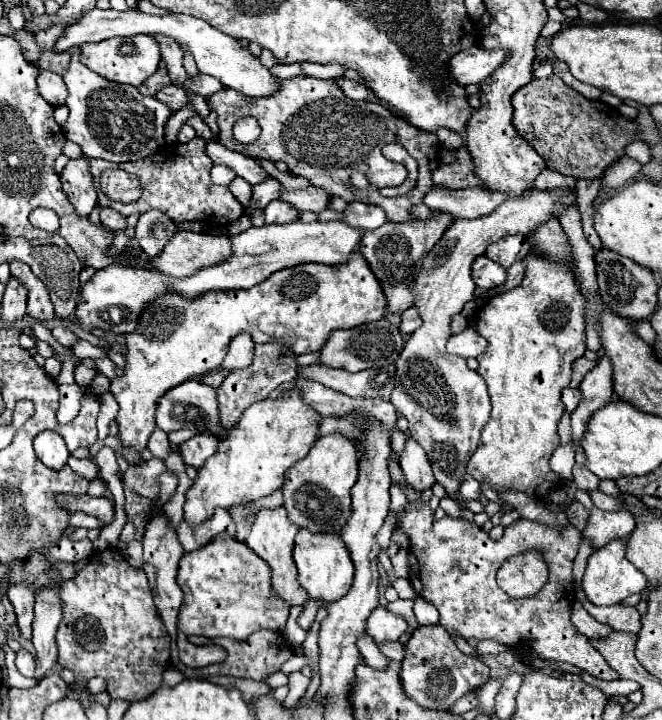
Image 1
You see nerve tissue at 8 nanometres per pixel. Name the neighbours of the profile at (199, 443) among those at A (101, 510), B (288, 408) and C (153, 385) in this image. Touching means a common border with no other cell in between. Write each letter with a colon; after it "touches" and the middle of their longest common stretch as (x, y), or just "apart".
A: apart
B: touches (211, 455)
C: apart

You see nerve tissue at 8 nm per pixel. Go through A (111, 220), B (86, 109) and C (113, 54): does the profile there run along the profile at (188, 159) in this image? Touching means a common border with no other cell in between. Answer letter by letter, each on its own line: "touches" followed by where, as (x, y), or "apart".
A: touches (115, 210)
B: touches (126, 161)
C: apart

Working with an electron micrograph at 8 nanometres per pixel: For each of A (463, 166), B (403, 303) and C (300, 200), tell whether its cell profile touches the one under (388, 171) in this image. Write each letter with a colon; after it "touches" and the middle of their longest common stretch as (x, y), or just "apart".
A: touches (433, 172)
B: touches (401, 221)
C: touches (322, 188)

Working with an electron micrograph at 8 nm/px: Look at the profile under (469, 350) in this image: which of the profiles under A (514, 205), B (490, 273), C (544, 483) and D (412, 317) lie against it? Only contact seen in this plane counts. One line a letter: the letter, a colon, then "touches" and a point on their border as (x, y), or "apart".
A: touches (452, 353)
B: apart
C: touches (484, 339)
D: apart

